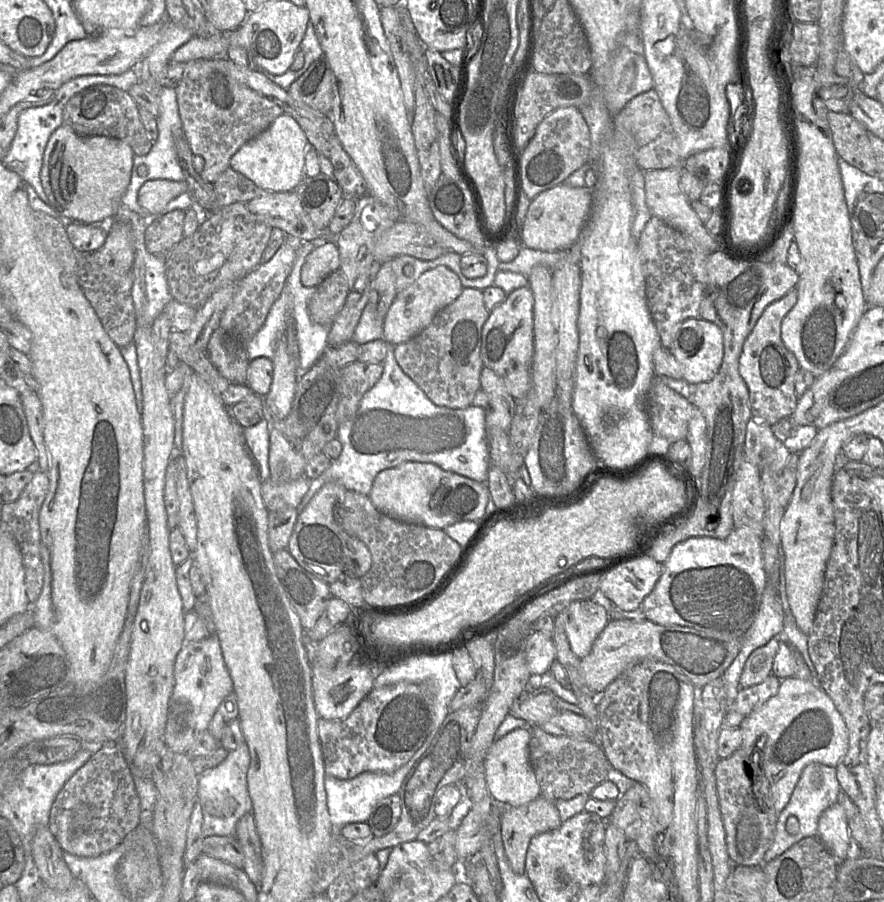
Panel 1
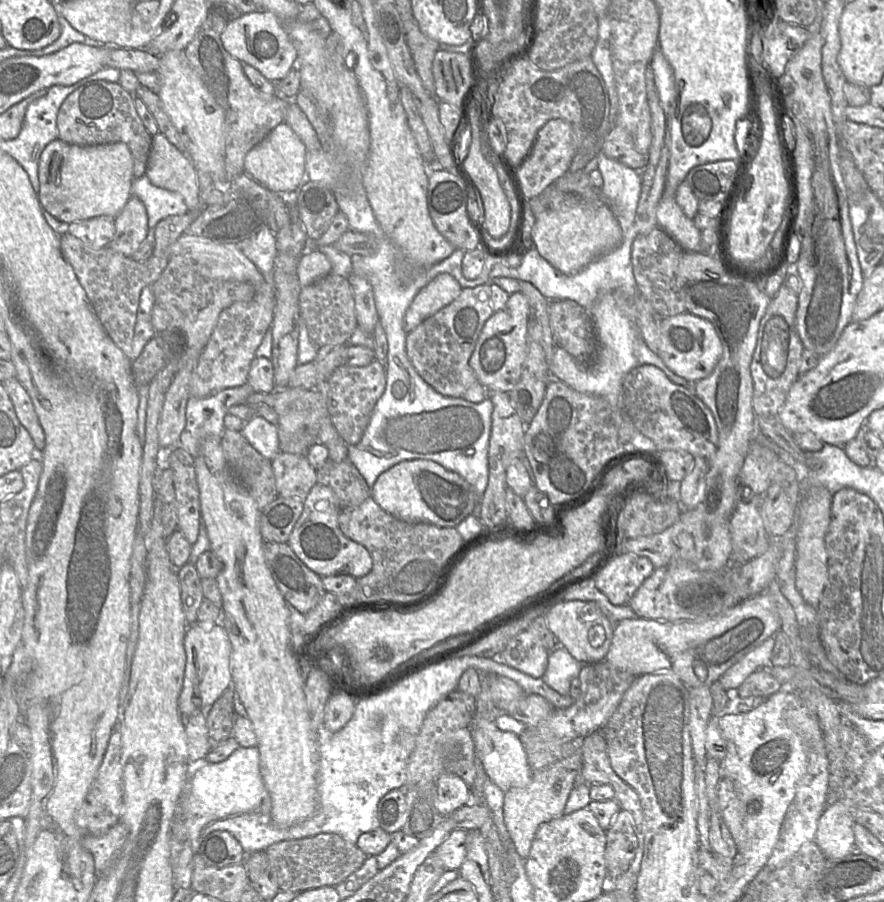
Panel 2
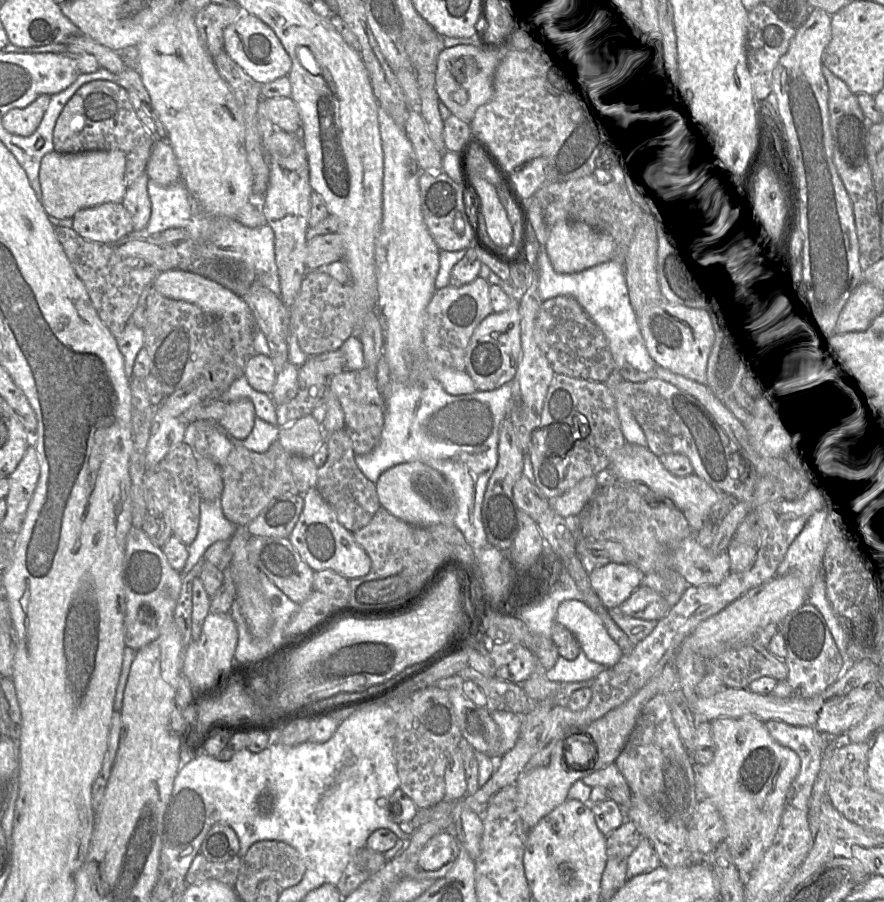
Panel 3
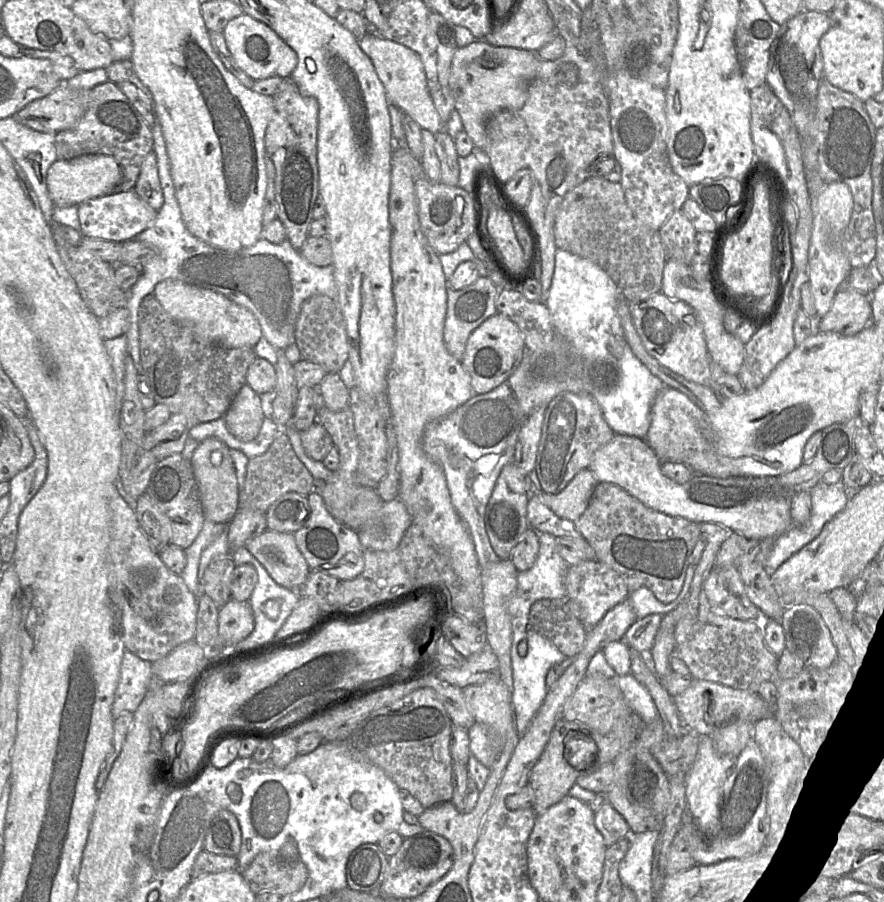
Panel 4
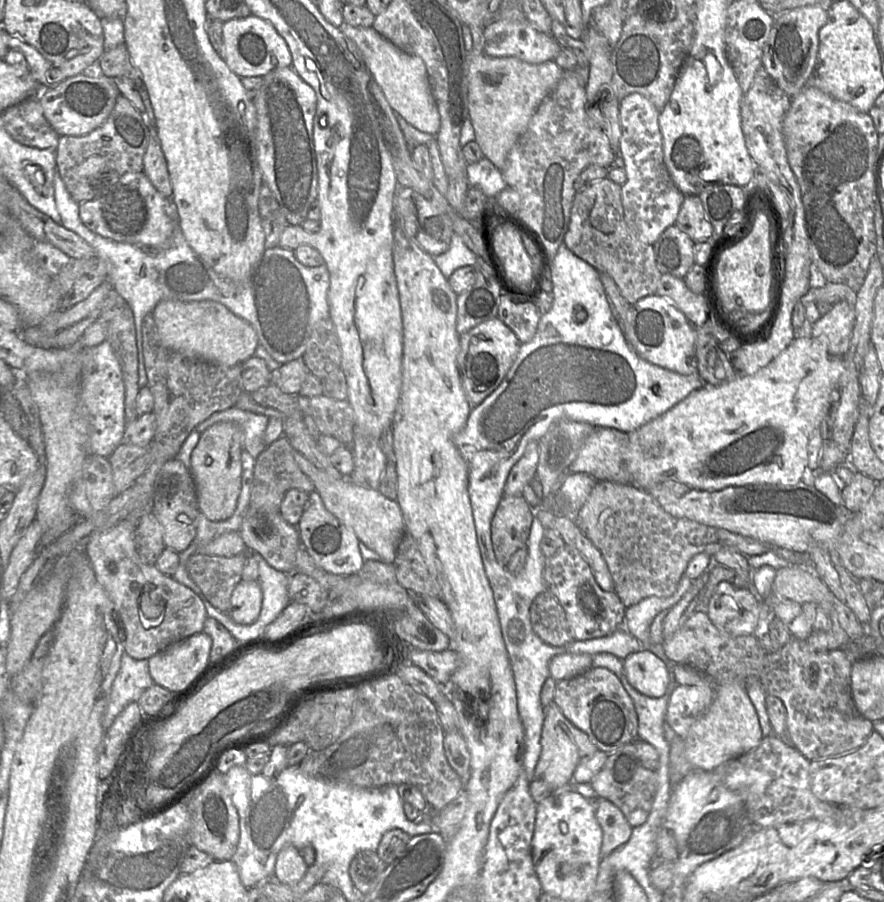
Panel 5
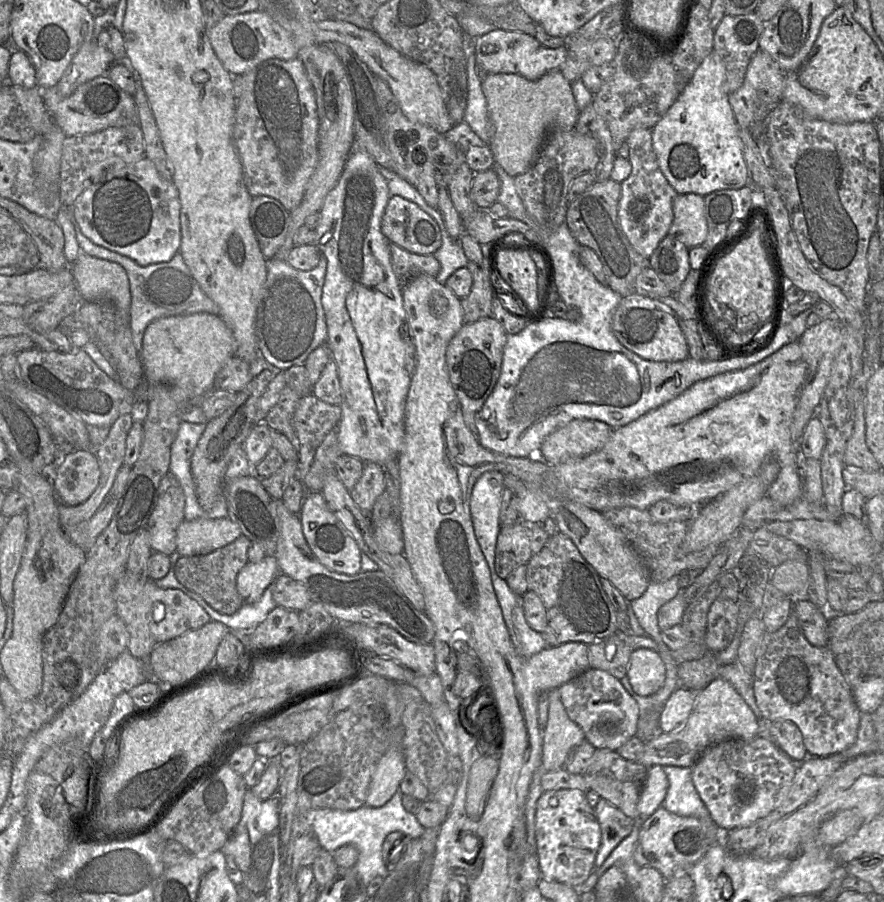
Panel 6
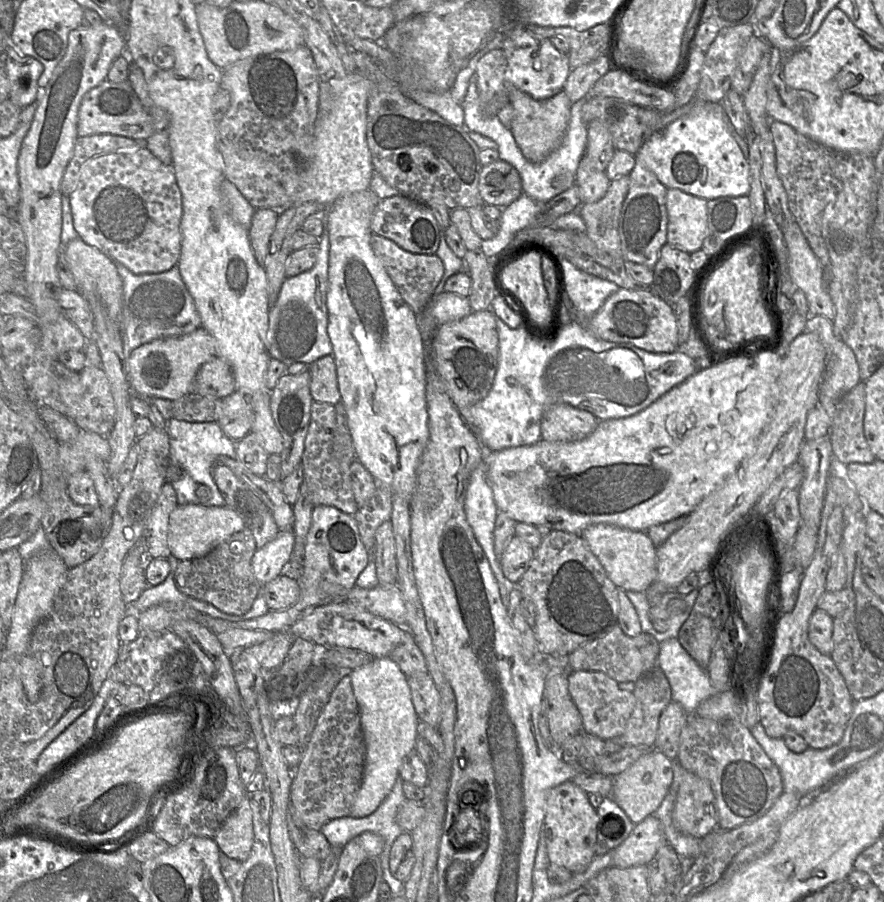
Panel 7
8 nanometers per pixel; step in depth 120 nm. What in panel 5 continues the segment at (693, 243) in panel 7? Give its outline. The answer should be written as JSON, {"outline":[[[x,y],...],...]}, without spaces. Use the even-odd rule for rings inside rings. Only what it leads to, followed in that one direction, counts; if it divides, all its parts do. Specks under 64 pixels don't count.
{"outline":[[[686,195],[675,223],[694,243],[710,241],[713,226],[698,195]]]}

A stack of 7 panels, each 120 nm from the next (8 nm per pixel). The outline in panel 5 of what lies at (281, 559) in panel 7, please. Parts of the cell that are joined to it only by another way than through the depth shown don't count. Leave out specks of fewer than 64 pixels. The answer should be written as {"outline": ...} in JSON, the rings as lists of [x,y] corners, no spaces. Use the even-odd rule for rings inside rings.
{"outline":[[[241,580],[232,593],[228,614],[237,624],[253,624],[260,615],[262,602],[263,592],[259,581]]]}

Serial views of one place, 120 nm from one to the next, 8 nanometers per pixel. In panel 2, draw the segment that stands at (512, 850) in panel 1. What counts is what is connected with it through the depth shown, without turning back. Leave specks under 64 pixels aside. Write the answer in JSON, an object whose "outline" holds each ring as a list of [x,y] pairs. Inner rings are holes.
{"outline":[[[599,730],[599,731],[596,731],[596,732],[593,732],[593,733],[589,734],[588,736],[584,737],[583,739],[580,739],[580,740],[579,740],[579,739],[573,739],[572,741],[570,741],[570,742],[568,742],[568,743],[565,743],[565,744],[563,745],[563,757],[562,757],[560,760],[558,760],[557,762],[553,763],[552,765],[550,765],[550,766],[548,766],[548,767],[546,767],[546,768],[544,768],[544,769],[542,769],[542,770],[540,770],[540,771],[537,771],[537,772],[533,773],[532,781],[531,781],[531,783],[530,783],[528,786],[523,787],[523,788],[511,788],[510,790],[506,791],[506,793],[504,794],[504,804],[503,804],[504,823],[505,823],[505,826],[506,826],[506,828],[507,828],[507,831],[508,831],[508,833],[509,833],[510,841],[511,841],[513,847],[515,848],[515,851],[517,852],[517,854],[518,854],[522,859],[526,859],[526,858],[528,857],[529,851],[530,851],[530,847],[531,847],[531,844],[532,844],[532,841],[533,841],[533,838],[534,838],[534,836],[535,836],[535,833],[536,833],[537,829],[540,827],[540,825],[542,825],[542,824],[545,823],[545,822],[548,822],[548,821],[550,821],[550,820],[553,820],[553,819],[558,818],[558,817],[560,817],[561,815],[563,815],[563,811],[564,811],[566,802],[567,802],[567,800],[568,800],[569,794],[570,794],[571,790],[574,788],[574,786],[577,785],[578,777],[582,776],[582,767],[583,767],[582,744],[583,744],[583,741],[584,741],[585,738],[587,738],[587,737],[589,737],[589,736],[595,734],[595,733],[601,735],[601,736],[604,738],[604,740],[605,740],[605,737],[604,737],[603,733],[601,732],[601,730]]]}

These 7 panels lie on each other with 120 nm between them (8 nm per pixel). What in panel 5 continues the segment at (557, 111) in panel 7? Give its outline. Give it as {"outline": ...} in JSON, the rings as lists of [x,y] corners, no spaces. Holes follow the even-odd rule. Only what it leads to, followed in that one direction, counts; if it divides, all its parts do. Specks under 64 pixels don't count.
{"outline":[[[467,52],[469,119],[475,132],[475,142],[485,158],[502,171],[507,156],[527,126],[541,102],[554,90],[563,75],[554,61],[531,64],[516,57],[491,57],[484,52]]]}

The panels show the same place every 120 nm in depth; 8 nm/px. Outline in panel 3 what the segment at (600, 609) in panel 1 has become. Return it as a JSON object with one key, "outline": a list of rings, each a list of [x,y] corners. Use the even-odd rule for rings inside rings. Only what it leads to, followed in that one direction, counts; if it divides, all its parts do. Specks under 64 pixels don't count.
{"outline":[[[572,599],[562,602],[557,608],[555,621],[575,636],[589,660],[613,667],[623,656],[600,617],[584,601]]]}

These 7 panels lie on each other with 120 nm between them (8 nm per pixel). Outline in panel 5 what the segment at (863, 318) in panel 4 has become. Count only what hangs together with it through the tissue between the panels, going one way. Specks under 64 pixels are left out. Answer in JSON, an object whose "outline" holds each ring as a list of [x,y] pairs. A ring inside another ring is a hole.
{"outline":[[[852,300],[833,304],[832,309],[812,326],[812,337],[824,340],[830,355],[843,357],[848,351],[855,324]]]}

